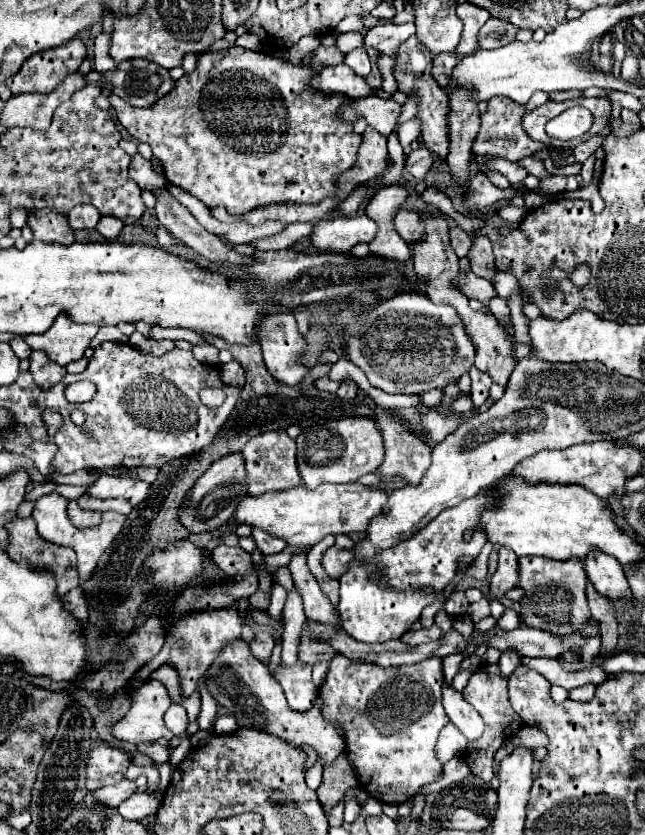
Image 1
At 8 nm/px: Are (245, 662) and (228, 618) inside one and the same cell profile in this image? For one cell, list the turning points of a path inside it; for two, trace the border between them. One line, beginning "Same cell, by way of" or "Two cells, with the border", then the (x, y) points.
Two cells, with the border (205, 674), (218, 657), (218, 654), (230, 642), (242, 639)

